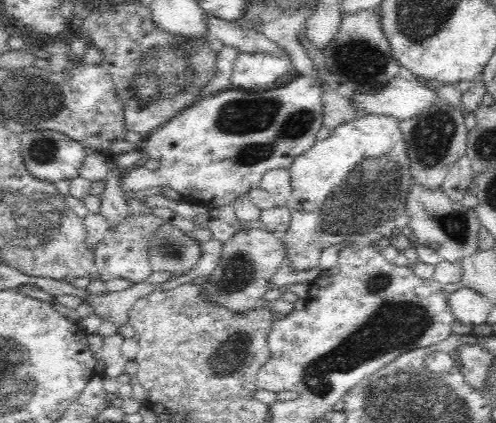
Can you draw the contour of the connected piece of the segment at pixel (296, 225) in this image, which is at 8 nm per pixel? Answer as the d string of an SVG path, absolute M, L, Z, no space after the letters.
M359 114L354 120L336 127L328 138L316 139L307 151L294 159L289 168L292 192L287 202L291 222L288 230L281 235L293 269L319 267L322 250L345 240L381 245L385 237L397 232L394 220L405 212L408 190L415 183L409 171L408 147L399 124L393 116Z

